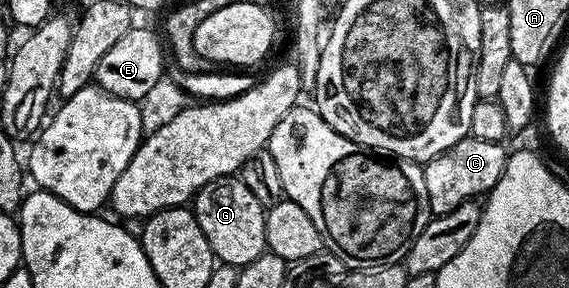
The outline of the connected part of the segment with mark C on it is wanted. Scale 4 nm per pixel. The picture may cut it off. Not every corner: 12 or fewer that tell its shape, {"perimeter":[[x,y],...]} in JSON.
{"perimeter":[[457,141],[422,164],[432,216],[486,196],[503,143]]}

